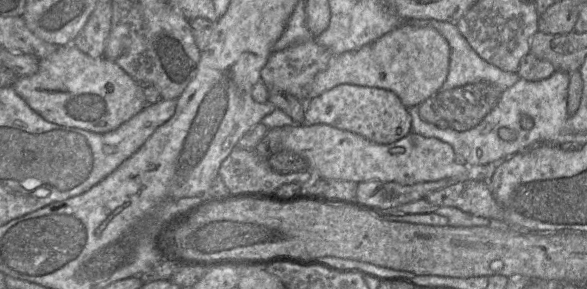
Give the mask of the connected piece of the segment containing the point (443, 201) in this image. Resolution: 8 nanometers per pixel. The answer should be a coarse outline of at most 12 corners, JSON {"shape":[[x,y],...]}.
{"shape":[[486,180],[455,181],[425,199],[504,222]]}

